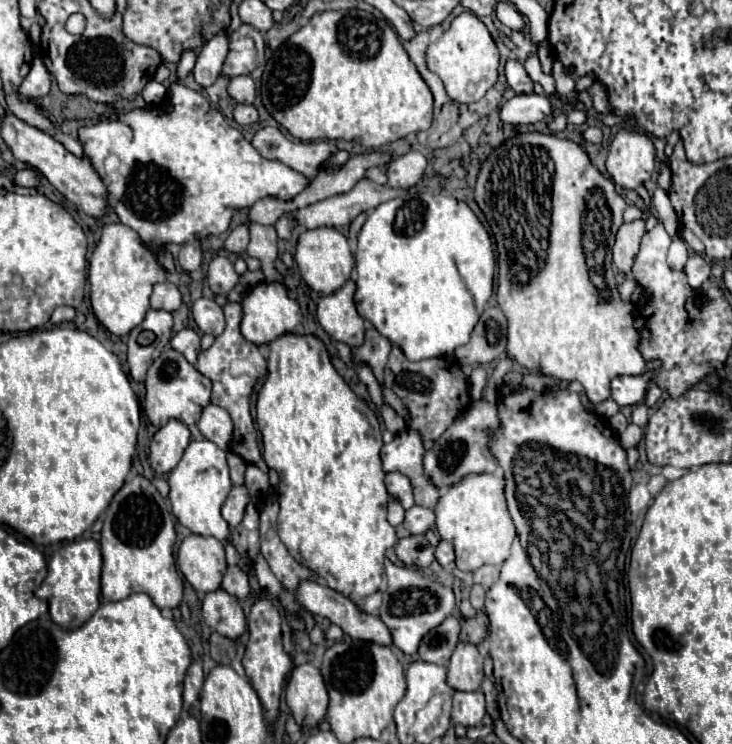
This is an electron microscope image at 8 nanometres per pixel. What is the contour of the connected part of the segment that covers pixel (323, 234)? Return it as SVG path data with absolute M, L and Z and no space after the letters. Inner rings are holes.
M318 227L312 231L304 231L298 239L294 259L298 263L302 279L308 283L310 289L314 289L320 295L334 293L334 289L340 289L352 277L352 269L354 269L354 257L350 253L348 241L334 227Z

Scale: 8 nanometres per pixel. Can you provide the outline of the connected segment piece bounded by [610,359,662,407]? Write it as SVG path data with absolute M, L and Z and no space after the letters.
M658 359L646 362L646 371L642 375L622 375L612 381L612 399L624 407L624 405L638 405L644 401L648 385L652 383L654 375L662 369L662 363Z

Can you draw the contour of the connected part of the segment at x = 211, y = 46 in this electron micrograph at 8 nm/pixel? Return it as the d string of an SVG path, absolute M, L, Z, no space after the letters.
M222 31L218 35L214 35L198 53L198 61L192 71L198 85L208 87L218 79L226 53L228 53L228 35L226 35L226 31Z

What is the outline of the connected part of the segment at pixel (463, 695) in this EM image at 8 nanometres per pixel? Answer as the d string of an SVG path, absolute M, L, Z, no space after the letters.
M456 691L452 703L452 723L464 727L478 727L486 713L484 693L478 691Z

